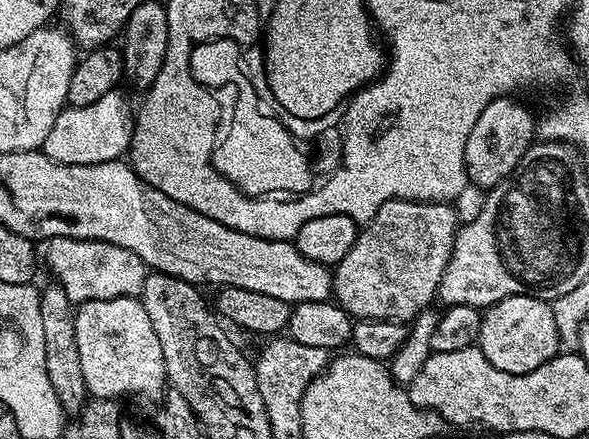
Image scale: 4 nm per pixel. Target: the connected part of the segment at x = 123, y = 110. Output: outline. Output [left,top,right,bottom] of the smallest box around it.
[41,89,136,165]

